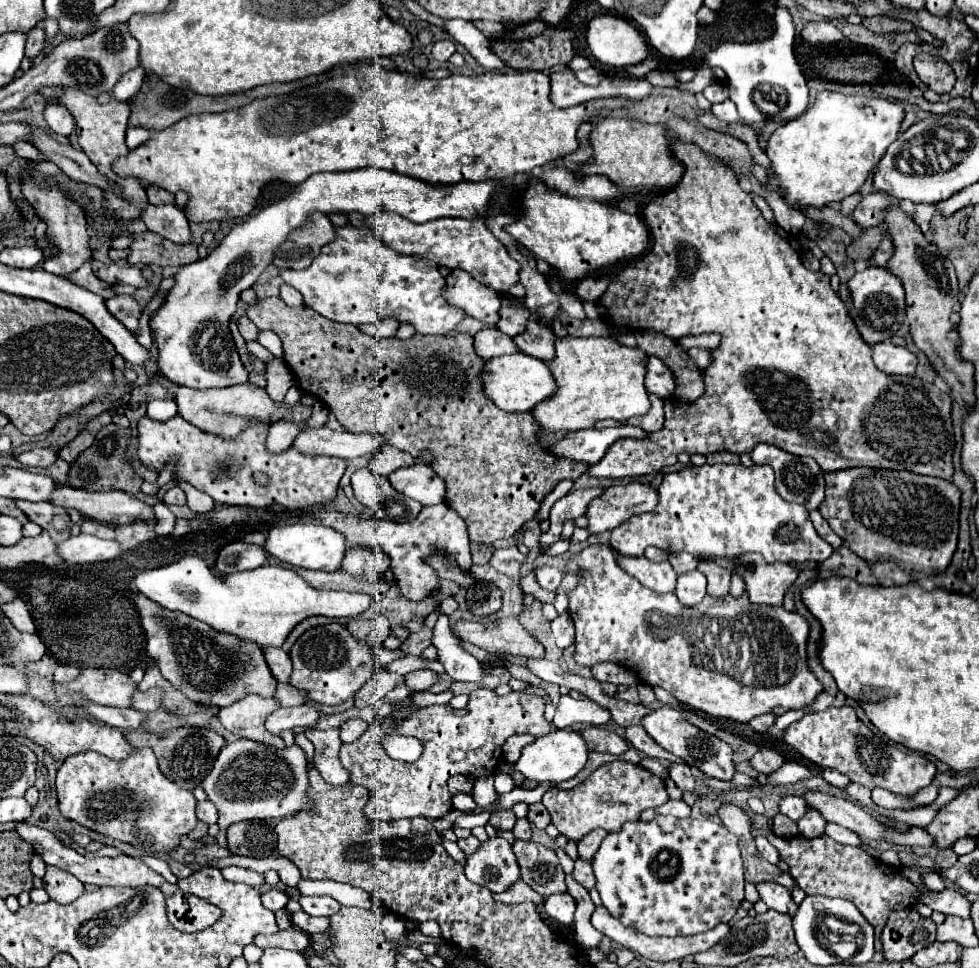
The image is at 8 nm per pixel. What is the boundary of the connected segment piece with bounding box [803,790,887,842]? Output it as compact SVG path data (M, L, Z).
M805 790L803 798L821 813L826 822L853 830L863 840L881 842L881 836L887 830L885 824L879 824L871 814L861 810L861 806L853 804L851 800L821 794L819 790Z

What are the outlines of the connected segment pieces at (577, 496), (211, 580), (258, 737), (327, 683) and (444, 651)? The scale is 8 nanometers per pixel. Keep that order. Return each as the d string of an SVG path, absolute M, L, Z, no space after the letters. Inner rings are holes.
M587 488L587 490L575 490L575 492L569 492L565 494L563 498L559 498L553 506L551 506L551 512L549 512L549 520L551 520L551 526L545 534L541 534L541 544L549 546L553 542L559 540L561 536L561 530L563 530L563 524L567 520L575 520L579 516L585 514L587 510L587 504L589 500L601 496L603 488Z
M185 556L175 564L141 572L135 578L135 588L165 610L179 610L213 626L213 630L255 642L259 648L281 648L289 632L309 616L359 616L371 606L371 596L365 592L315 590L295 572L271 564L249 572L217 576L199 556Z
M251 694L227 708L221 708L219 720L225 730L239 738L249 738L281 750L285 748L285 742L279 736L269 734L263 726L265 718L275 710L277 710L275 698L261 698L257 694Z
M323 624L317 628L307 630L291 648L291 660L293 660L293 672L291 672L291 684L295 688L303 688L309 692L309 700L315 704L343 704L347 698L351 698L355 692L363 688L363 684L379 670L383 664L389 664L395 658L401 658L403 654L397 650L385 650L377 648L373 650L369 644L357 642L349 630L341 624Z
M439 616L431 644L437 650L437 660L443 664L445 672L459 682L479 682L483 678L483 668L475 656L461 648L461 640L449 630L449 618Z

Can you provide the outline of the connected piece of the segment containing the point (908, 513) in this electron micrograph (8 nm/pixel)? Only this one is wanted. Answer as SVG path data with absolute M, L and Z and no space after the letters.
M845 468L823 476L827 492L819 512L859 558L867 562L891 560L901 568L925 574L945 572L951 564L957 548L961 498L953 482L879 468Z

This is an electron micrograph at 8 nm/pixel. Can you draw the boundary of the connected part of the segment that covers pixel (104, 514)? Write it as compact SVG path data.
M55 484L53 498L49 500L61 508L79 510L81 516L105 524L129 524L135 520L153 520L153 506L143 504L135 496L121 490L87 492L65 484Z

